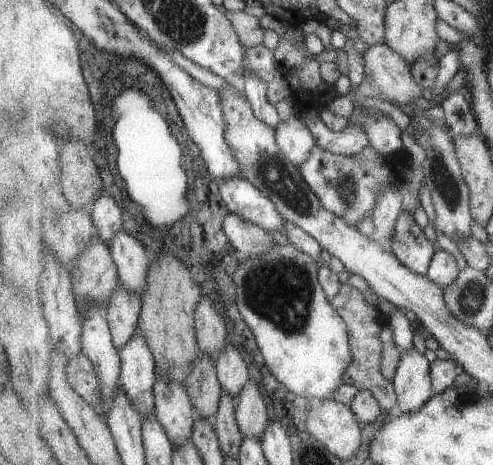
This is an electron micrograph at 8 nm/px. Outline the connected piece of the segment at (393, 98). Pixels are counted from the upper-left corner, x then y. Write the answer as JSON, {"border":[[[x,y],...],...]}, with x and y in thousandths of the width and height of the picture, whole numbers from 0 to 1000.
{"border":[[[753,95],[736,118],[740,131],[740,168],[732,187],[732,206],[759,209],[805,226],[830,222],[850,206],[868,209],[864,191],[854,189],[838,172],[832,138],[801,108],[777,95]]]}

